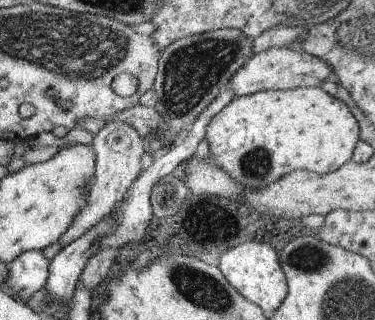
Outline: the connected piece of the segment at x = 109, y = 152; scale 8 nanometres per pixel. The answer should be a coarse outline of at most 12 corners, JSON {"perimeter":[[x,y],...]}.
{"perimeter":[[112,120],[92,136],[86,206],[63,247],[104,219],[144,165],[142,138]]}

